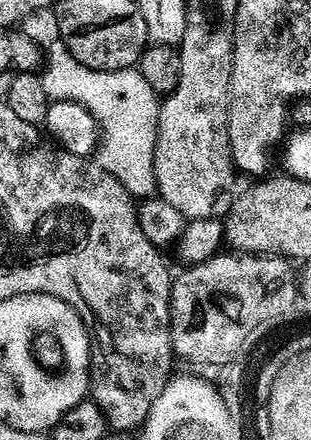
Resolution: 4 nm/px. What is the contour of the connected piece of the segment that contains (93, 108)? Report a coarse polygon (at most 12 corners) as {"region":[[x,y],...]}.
{"region":[[63,41],[39,72],[49,100],[96,119],[95,162],[157,194],[161,100],[138,69],[82,65]]}

